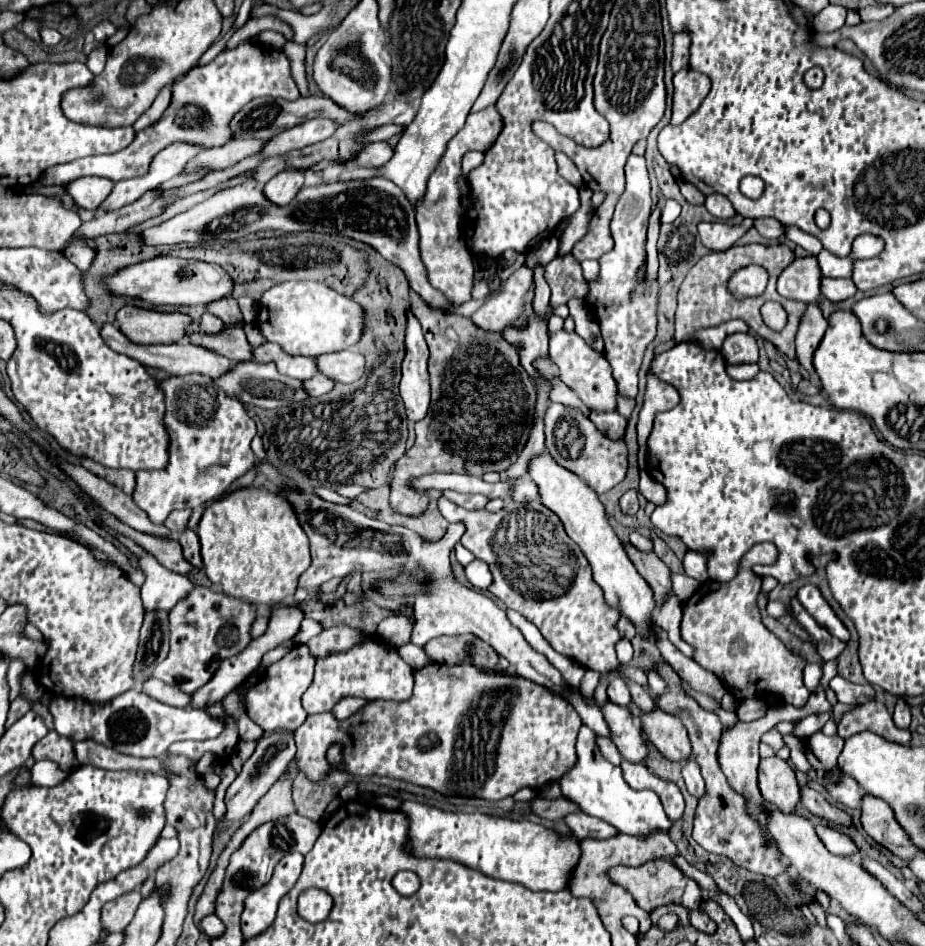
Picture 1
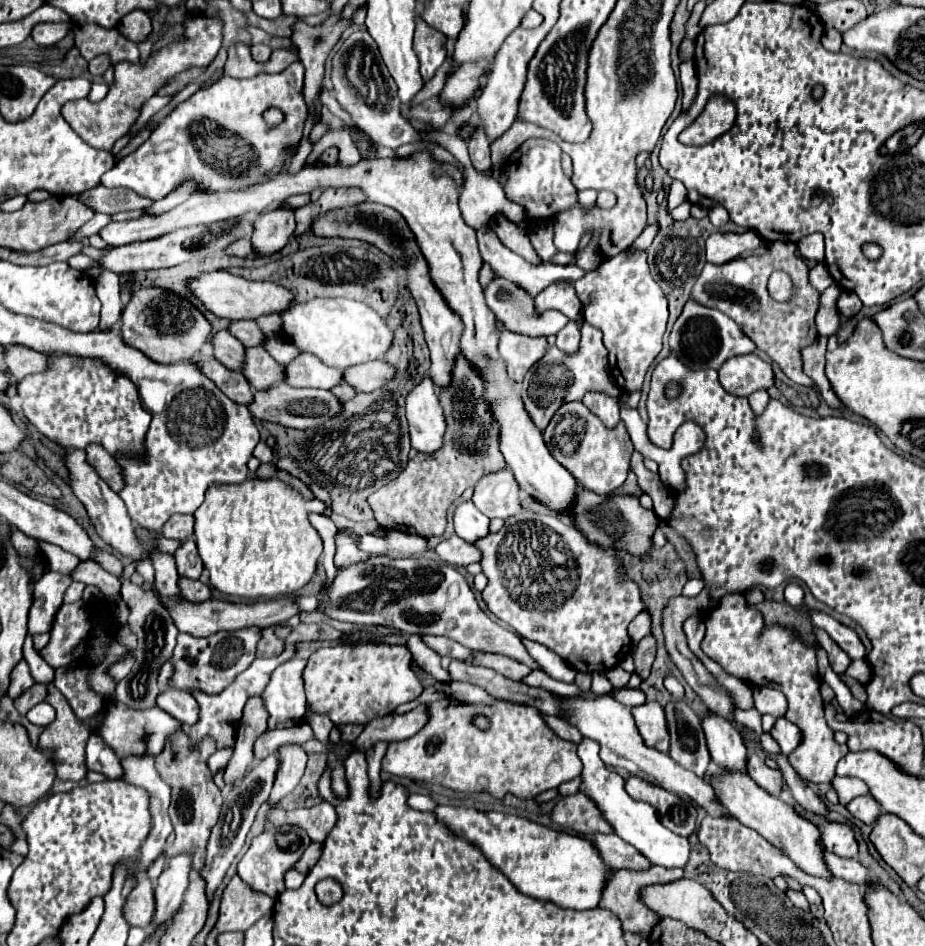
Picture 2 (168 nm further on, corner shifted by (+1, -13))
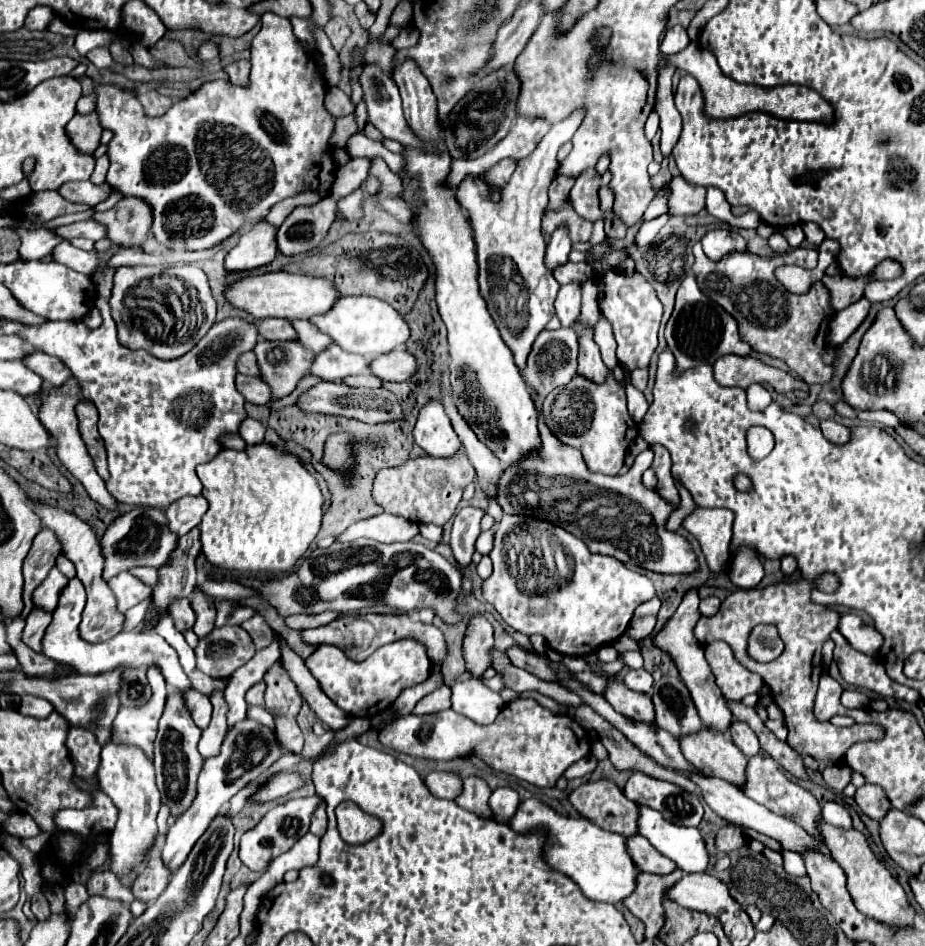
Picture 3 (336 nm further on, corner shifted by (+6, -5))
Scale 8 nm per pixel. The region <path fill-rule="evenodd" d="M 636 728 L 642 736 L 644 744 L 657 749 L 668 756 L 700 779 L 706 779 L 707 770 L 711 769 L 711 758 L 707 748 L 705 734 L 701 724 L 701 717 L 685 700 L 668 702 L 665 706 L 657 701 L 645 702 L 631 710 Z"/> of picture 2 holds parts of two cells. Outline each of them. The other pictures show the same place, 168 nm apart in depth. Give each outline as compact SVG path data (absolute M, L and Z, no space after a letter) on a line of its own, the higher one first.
M685 700L668 702L664 706L664 711L667 719L667 727L670 732L670 749L668 756L688 771L697 775L700 779L706 779L707 770L711 769L711 758L707 748L705 734L701 724L701 717Z
M657 701L645 702L631 712L644 744L668 754L671 743L664 706Z

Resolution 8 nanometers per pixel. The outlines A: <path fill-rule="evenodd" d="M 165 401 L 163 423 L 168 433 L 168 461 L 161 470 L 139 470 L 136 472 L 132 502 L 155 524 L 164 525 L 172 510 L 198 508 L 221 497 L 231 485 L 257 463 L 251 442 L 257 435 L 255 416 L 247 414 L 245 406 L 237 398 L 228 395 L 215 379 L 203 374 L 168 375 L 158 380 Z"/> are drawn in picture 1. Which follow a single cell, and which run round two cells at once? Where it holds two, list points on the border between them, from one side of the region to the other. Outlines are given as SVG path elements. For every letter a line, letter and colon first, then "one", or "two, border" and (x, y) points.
A: one

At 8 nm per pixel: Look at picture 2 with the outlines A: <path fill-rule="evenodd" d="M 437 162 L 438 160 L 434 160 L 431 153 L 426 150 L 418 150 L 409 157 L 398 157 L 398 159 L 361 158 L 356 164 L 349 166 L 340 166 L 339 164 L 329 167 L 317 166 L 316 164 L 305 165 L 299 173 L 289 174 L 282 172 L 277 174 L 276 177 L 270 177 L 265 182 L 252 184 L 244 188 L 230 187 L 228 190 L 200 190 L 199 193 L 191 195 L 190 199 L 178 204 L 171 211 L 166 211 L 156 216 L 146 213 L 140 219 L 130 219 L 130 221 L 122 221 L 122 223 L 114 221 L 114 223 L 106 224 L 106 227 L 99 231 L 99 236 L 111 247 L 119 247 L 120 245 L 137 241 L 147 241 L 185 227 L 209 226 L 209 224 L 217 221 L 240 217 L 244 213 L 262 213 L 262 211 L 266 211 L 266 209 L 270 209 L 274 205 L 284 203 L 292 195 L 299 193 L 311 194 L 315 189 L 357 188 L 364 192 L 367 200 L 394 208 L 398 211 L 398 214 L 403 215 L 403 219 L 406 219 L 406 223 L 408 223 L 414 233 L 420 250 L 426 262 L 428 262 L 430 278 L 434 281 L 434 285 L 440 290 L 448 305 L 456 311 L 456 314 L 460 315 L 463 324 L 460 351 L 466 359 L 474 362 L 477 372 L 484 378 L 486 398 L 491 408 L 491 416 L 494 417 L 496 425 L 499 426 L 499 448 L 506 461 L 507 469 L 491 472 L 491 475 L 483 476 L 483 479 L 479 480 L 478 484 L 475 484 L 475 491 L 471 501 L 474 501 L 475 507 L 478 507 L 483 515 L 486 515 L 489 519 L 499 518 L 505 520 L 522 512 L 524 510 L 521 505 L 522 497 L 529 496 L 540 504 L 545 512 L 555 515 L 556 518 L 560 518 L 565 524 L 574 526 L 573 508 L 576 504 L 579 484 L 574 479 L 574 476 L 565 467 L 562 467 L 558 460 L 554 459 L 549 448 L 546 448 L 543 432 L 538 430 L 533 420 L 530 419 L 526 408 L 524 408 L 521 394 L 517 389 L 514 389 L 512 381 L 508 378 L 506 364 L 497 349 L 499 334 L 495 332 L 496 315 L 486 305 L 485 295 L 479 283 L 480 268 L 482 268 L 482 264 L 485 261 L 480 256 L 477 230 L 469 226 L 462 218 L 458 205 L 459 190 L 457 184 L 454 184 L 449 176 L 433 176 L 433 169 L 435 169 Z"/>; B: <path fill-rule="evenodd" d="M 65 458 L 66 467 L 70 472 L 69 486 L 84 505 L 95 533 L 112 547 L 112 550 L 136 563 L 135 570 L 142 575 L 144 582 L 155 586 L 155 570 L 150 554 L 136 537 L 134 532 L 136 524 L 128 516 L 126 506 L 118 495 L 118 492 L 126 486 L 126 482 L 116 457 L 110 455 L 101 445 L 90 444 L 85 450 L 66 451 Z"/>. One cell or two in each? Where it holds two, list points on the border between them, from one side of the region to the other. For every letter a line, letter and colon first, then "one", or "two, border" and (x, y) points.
A: two, border (507, 469), (512, 473), (522, 496)
B: two, border (85, 450), (85, 458), (88, 464), (117, 493)

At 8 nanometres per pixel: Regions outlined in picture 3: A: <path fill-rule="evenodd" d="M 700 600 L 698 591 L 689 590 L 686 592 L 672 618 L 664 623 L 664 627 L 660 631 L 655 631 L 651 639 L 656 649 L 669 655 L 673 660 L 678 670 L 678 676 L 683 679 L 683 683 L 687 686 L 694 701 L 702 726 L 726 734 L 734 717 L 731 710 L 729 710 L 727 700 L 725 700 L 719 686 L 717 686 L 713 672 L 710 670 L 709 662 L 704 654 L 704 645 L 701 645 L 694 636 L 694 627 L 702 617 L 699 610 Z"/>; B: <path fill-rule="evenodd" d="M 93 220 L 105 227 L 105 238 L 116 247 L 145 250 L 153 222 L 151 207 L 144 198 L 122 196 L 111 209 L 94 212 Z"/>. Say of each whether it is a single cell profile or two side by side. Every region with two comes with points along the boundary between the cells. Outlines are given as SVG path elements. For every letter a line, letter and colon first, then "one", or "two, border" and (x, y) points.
A: one
B: one

